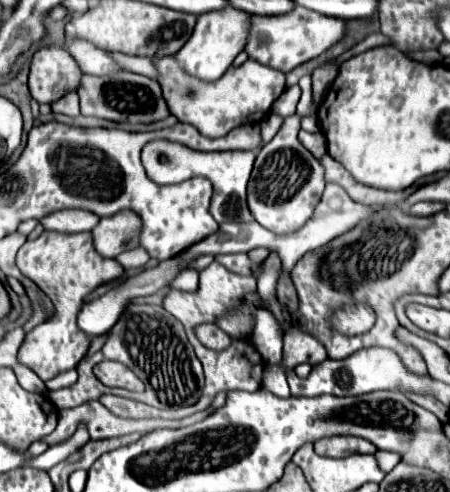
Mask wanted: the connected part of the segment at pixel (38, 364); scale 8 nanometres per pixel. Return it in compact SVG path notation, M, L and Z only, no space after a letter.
M44 230L36 240L26 240L26 244L18 250L16 264L26 278L30 278L52 298L56 306L56 314L48 322L34 328L18 351L18 360L46 382L60 372L76 368L76 364L88 352L90 340L78 330L77 316L84 298L94 288L104 284L104 258L94 250L90 232L62 234Z

